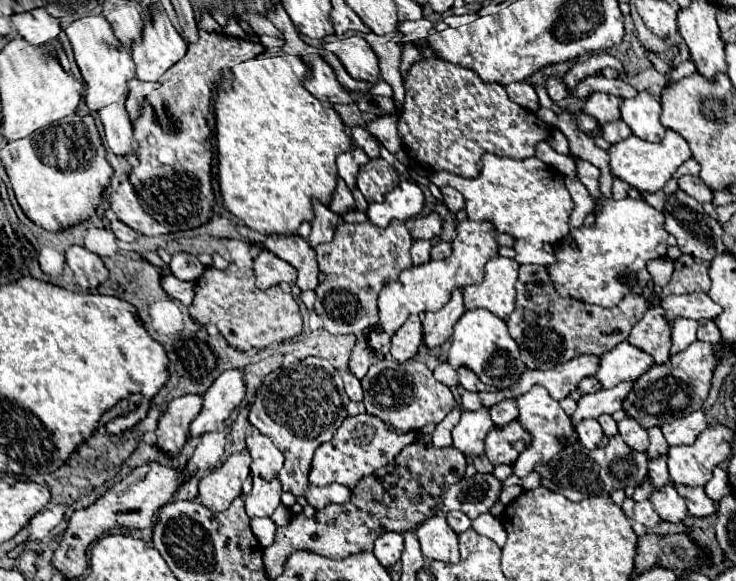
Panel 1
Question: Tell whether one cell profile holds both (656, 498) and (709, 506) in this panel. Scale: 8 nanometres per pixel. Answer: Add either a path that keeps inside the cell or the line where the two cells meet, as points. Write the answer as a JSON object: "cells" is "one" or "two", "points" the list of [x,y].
{"cells":"two","points":[[672,483],[673,487],[677,490],[677,493],[679,493],[679,495],[681,495],[681,497],[683,497],[683,499],[685,500],[690,515]]}

